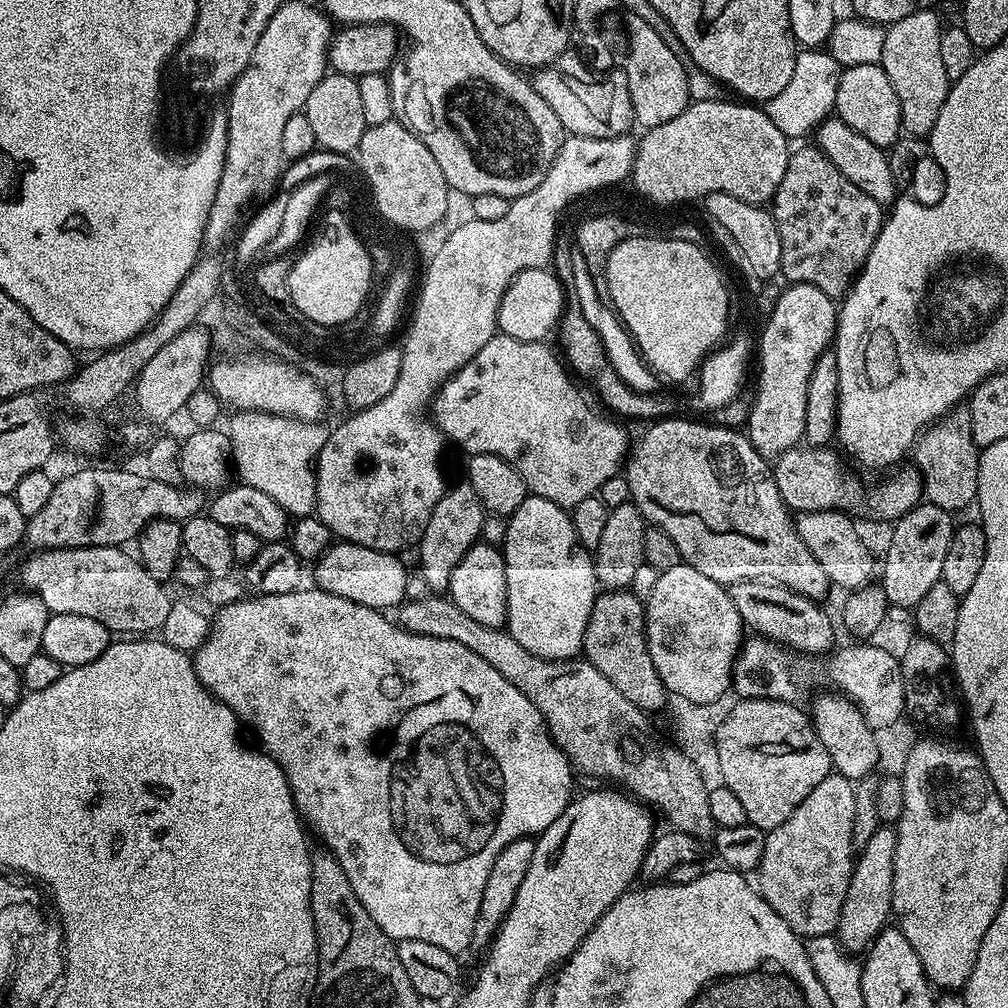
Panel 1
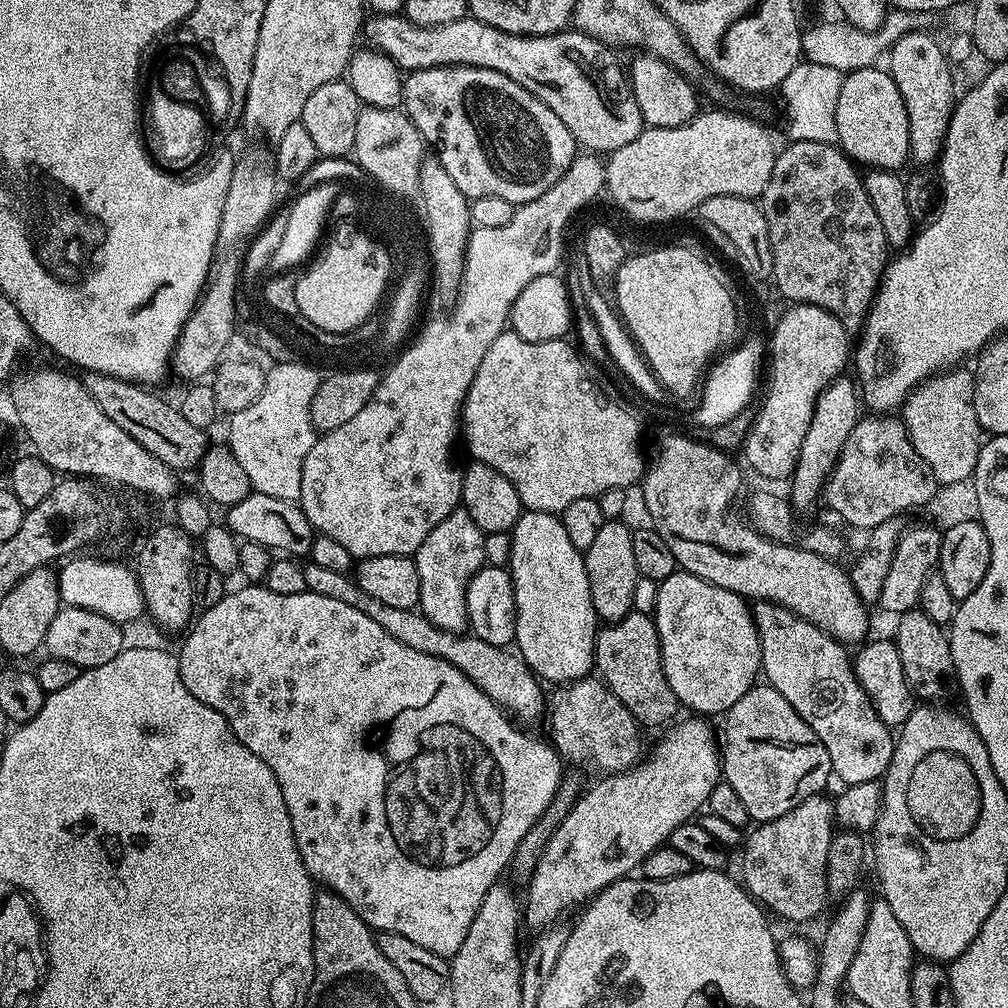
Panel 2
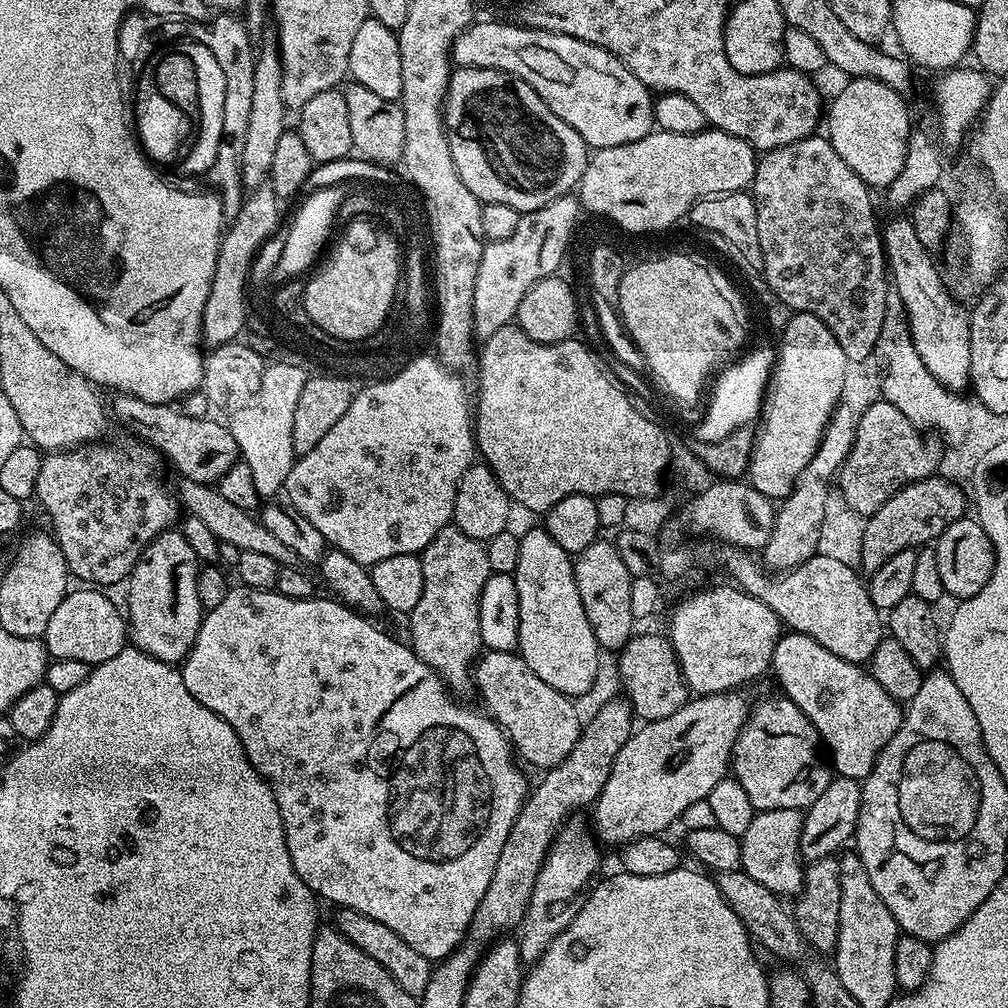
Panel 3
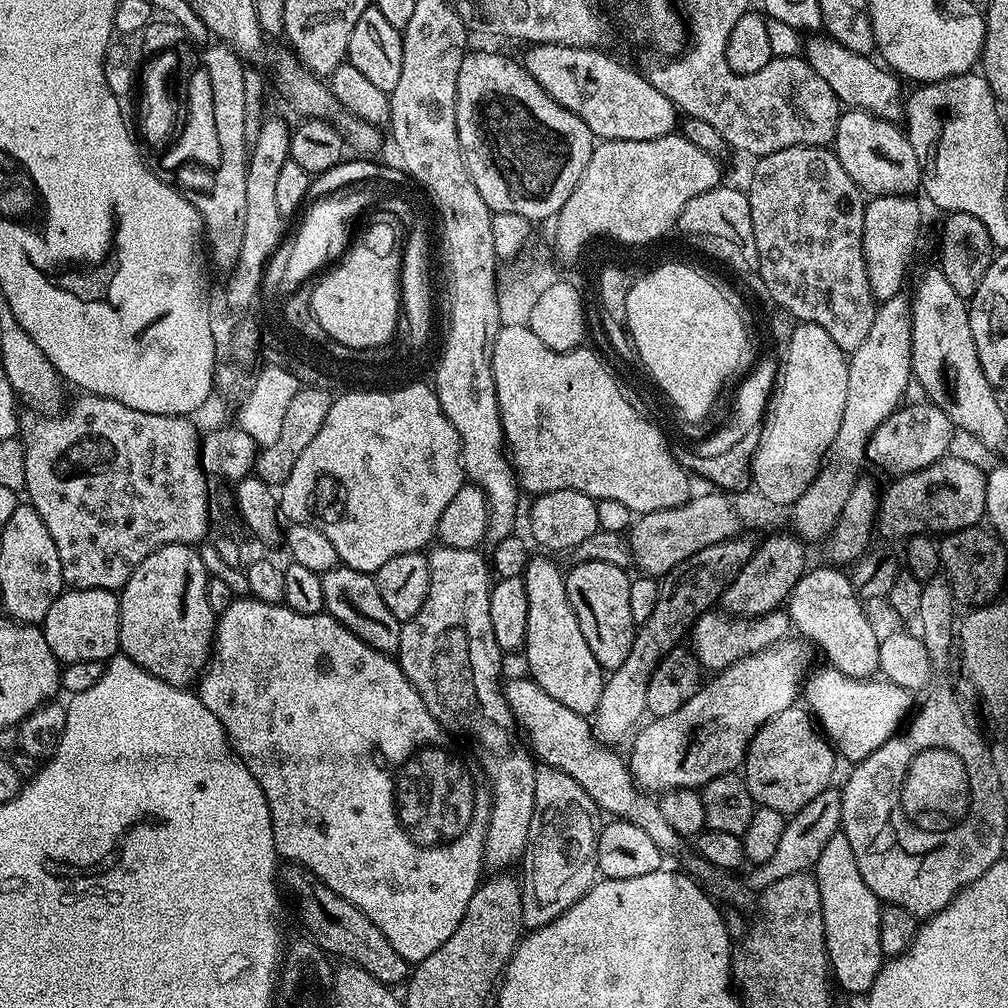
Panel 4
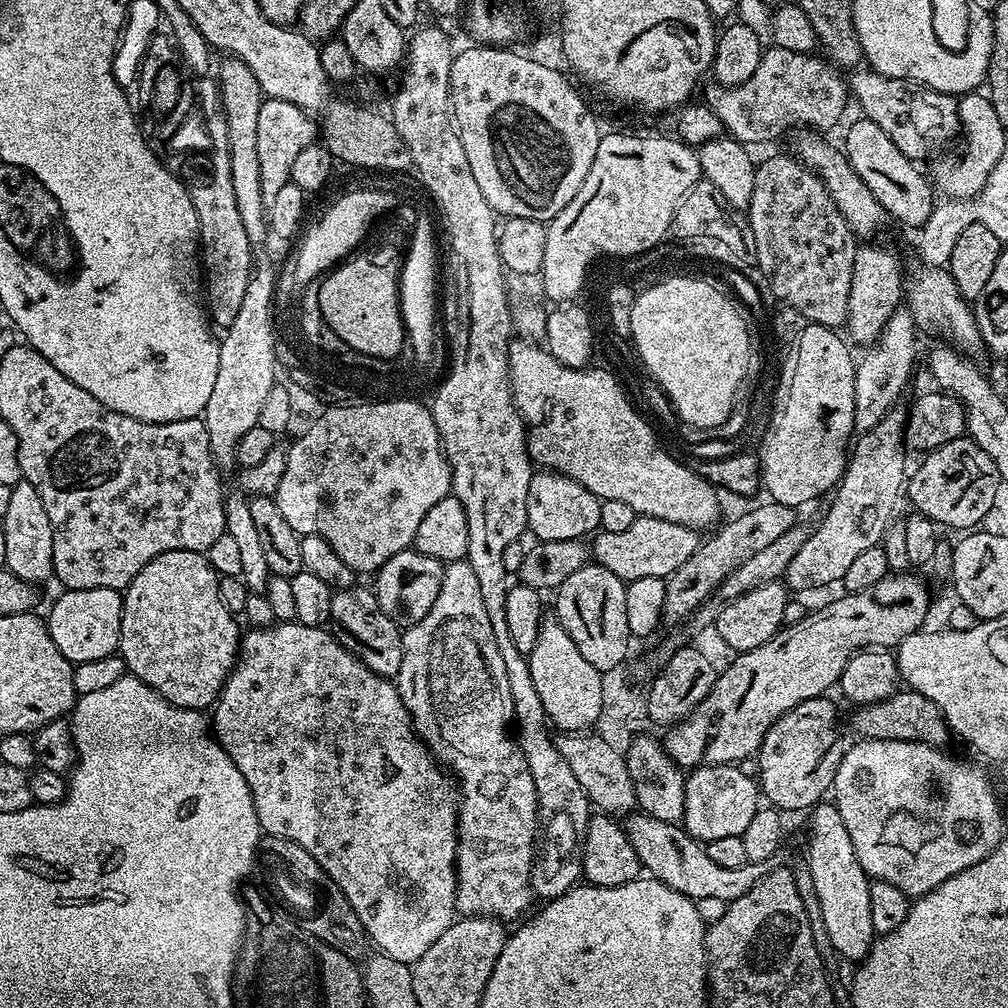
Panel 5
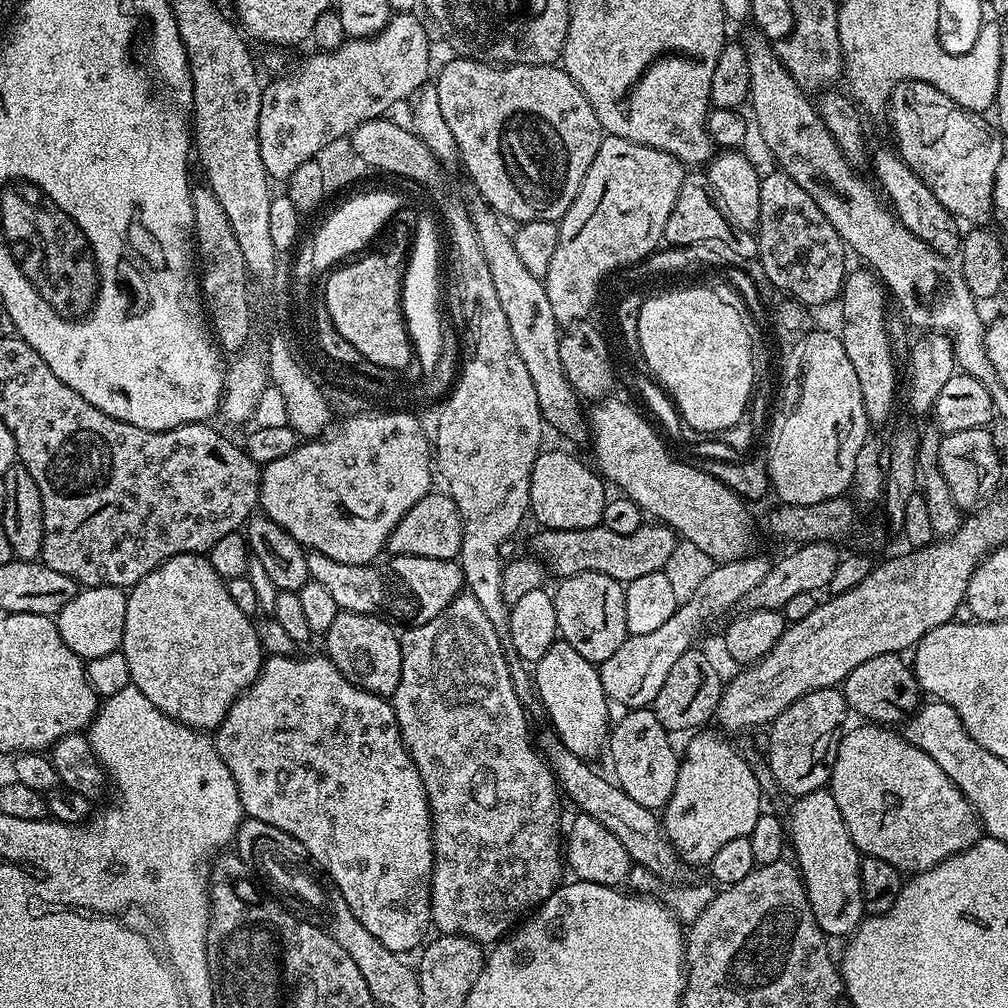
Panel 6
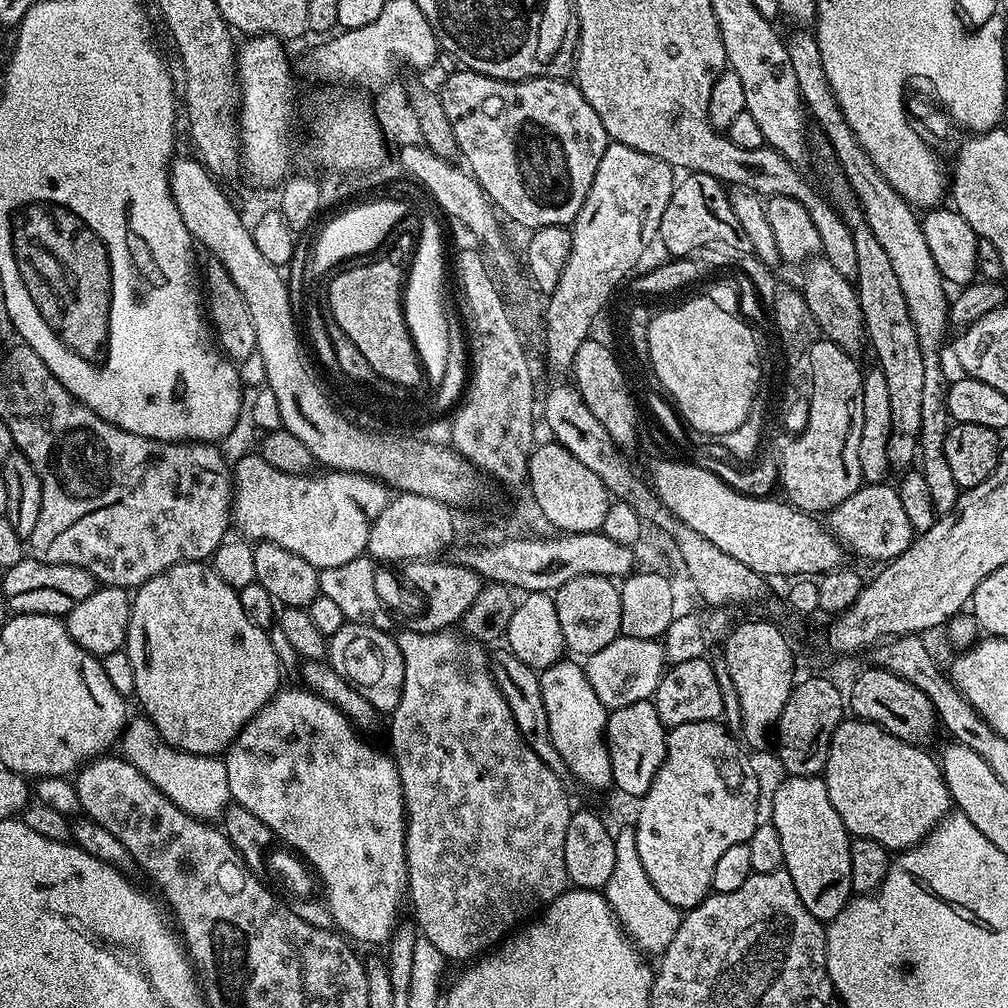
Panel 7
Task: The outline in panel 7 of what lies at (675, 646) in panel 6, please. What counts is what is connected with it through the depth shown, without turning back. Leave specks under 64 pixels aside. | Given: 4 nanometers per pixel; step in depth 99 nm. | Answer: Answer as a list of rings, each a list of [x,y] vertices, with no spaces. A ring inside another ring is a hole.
[[[617,636],[610,646],[602,646],[582,664],[590,686],[594,686],[594,694],[598,694],[598,702],[606,709],[630,706],[634,702],[652,700],[656,694],[658,682],[666,671],[664,645],[660,640],[646,638],[630,638]]]

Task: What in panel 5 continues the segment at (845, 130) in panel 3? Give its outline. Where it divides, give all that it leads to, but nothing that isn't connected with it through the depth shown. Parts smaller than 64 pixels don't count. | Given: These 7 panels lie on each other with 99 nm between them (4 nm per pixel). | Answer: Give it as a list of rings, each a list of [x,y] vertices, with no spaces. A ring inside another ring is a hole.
[[[857,118],[848,128],[844,136],[842,151],[847,156],[850,166],[870,186],[870,194],[882,202],[882,206],[888,211],[893,221],[905,224],[908,228],[919,230],[929,218],[934,207],[934,189],[929,177],[920,173],[921,165],[917,161],[906,158],[894,142],[874,122]]]

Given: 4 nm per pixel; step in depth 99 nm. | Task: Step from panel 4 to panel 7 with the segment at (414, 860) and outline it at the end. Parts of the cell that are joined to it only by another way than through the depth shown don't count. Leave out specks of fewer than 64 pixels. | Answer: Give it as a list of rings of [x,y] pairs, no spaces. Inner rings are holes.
[[[292,688],[289,692],[287,690],[277,692],[272,697],[272,701],[266,706],[262,706],[262,710],[256,712],[250,723],[232,741],[231,751],[233,753],[256,752],[253,756],[236,756],[233,760],[227,761],[232,800],[242,805],[246,810],[250,810],[250,814],[254,814],[254,818],[262,818],[262,822],[266,822],[266,826],[270,826],[272,835],[277,841],[283,842],[289,849],[307,861],[319,882],[321,880],[324,883],[325,894],[323,893],[323,895],[326,897],[327,906],[332,912],[332,923],[345,937],[351,938],[353,941],[361,940],[364,944],[387,945],[392,937],[393,929],[396,928],[401,919],[399,917],[400,907],[403,904],[405,907],[408,891],[406,838],[404,837],[408,822],[404,815],[404,795],[402,794],[400,775],[396,769],[396,761],[387,751],[379,752],[370,741],[363,740],[360,737],[363,735],[358,731],[356,725],[347,720],[329,700],[322,698],[314,691],[297,688]]]

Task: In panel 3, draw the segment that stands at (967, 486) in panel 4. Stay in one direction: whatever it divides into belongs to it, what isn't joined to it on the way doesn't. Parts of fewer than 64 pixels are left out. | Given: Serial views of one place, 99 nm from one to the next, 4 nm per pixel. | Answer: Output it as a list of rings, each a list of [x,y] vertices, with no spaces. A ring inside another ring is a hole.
[[[939,474],[899,488],[873,516],[867,517],[859,567],[871,574],[878,570],[878,566],[882,566],[882,562],[886,562],[886,558],[894,558],[898,550],[916,550],[935,542],[946,526],[965,515],[966,492],[960,488],[963,487],[957,481],[945,479]]]

